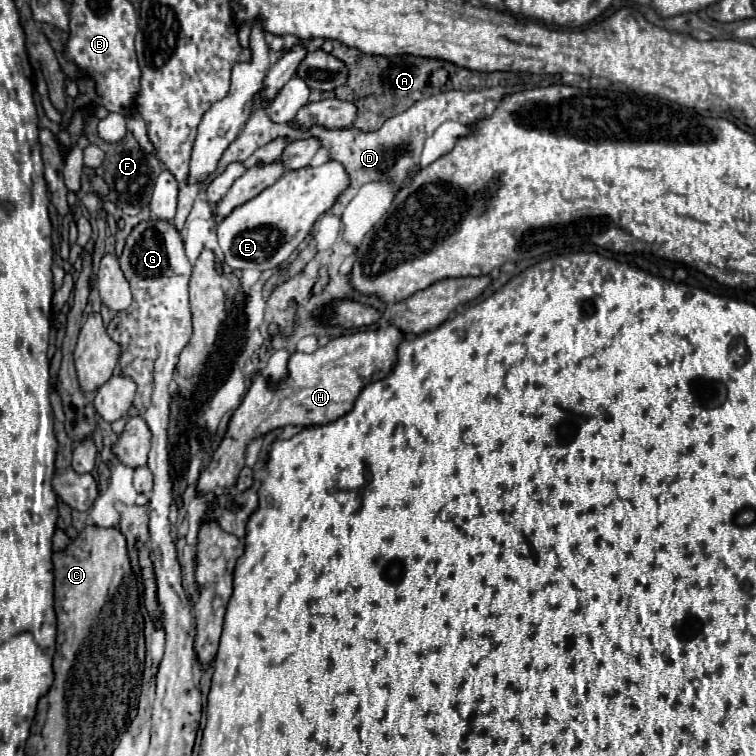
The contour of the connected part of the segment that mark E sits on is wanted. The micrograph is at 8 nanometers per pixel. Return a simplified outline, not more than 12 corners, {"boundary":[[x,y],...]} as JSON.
{"boundary":[[343,165],[305,167],[217,225],[223,261],[281,265],[347,185]]}

